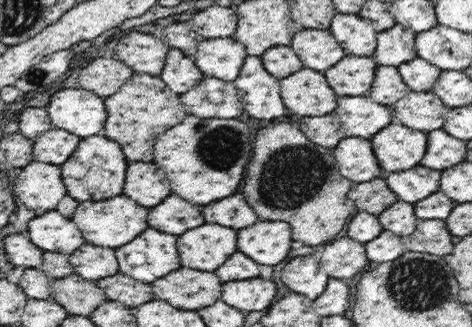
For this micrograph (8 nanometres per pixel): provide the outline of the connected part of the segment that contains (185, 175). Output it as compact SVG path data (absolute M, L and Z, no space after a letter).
M195 115L185 117L181 124L173 126L171 130L167 130L165 134L161 134L155 142L155 160L159 168L162 168L171 182L171 192L179 194L181 198L189 200L191 204L201 204L207 206L215 200L227 198L231 194L237 192L237 188L241 186L243 174L245 174L245 166L251 158L251 132L249 126L245 122L239 120L227 120L218 118L201 118Z

